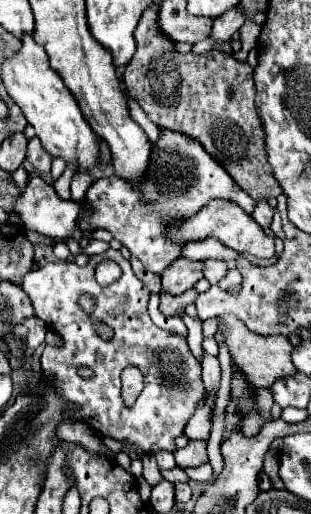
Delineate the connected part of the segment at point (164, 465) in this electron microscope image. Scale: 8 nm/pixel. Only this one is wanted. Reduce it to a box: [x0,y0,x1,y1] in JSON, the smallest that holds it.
[155,451,176,470]

